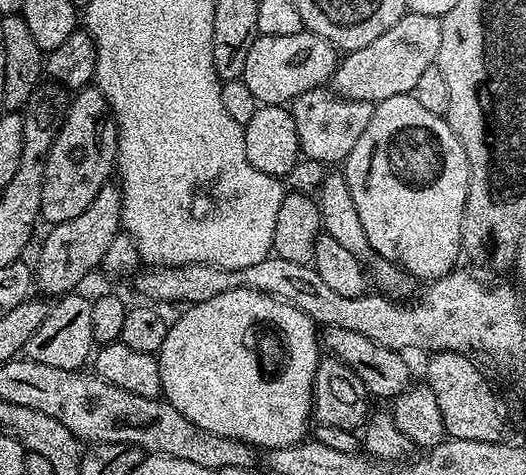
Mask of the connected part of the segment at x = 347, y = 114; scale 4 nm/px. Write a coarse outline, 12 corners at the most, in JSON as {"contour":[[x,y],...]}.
{"contour":[[325,85],[289,107],[305,157],[350,157],[375,103]]}

